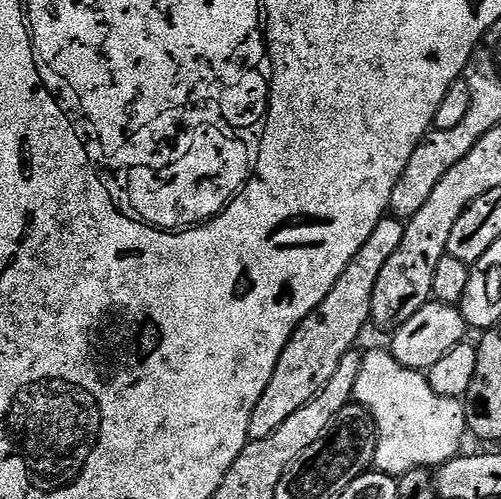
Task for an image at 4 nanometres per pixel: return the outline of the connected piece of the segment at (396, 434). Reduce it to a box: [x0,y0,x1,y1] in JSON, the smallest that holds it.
[354,348,469,475]

